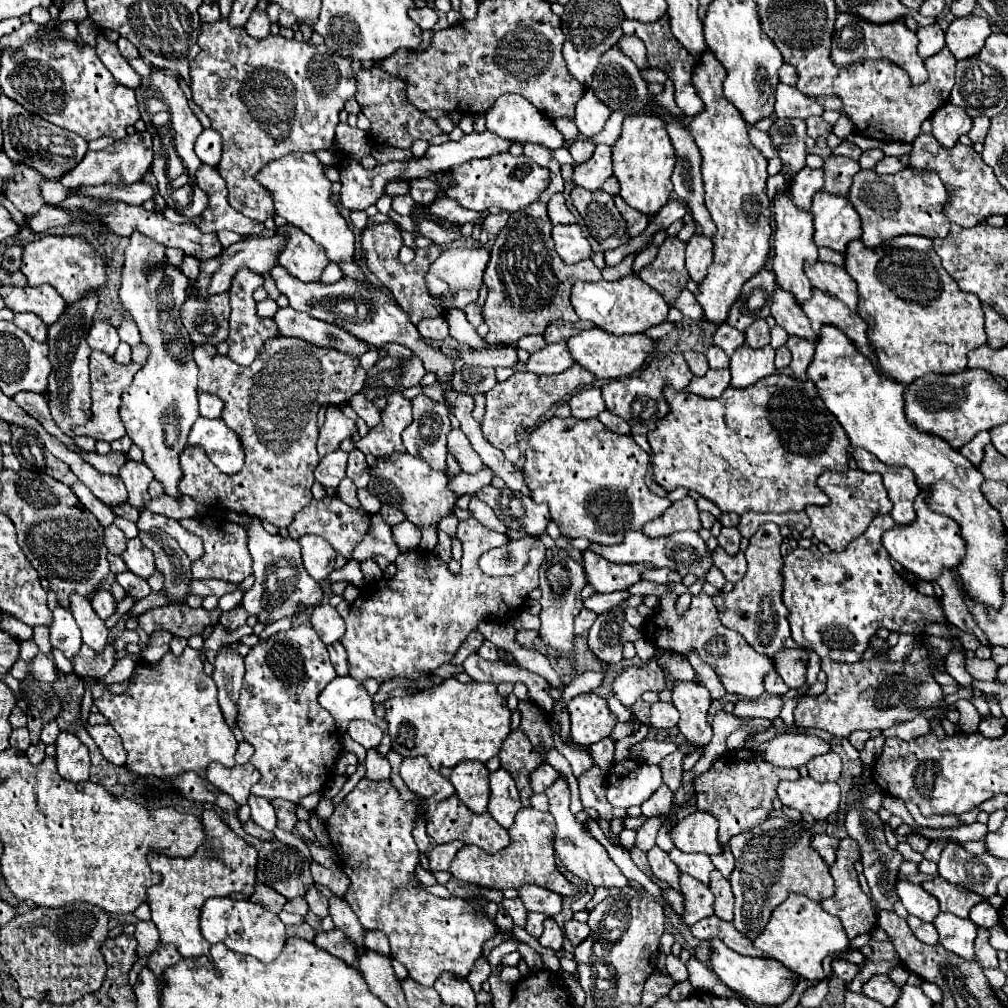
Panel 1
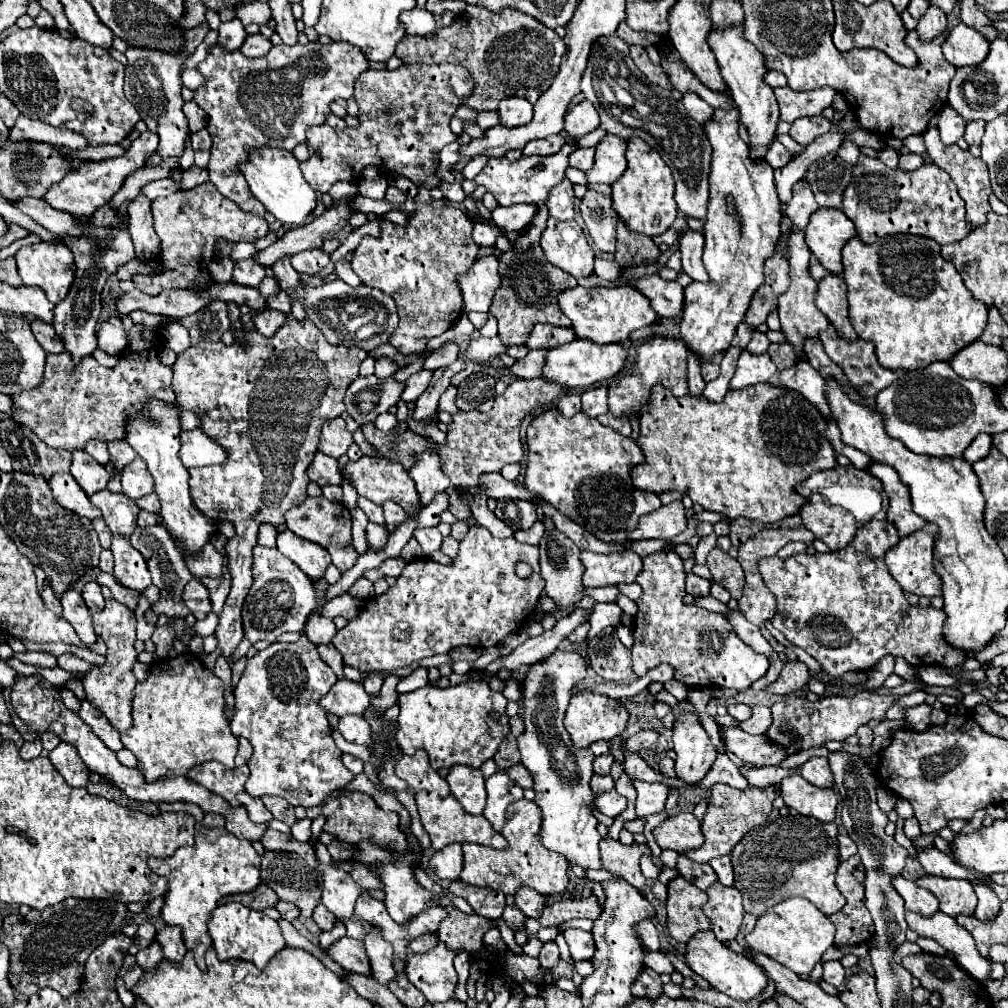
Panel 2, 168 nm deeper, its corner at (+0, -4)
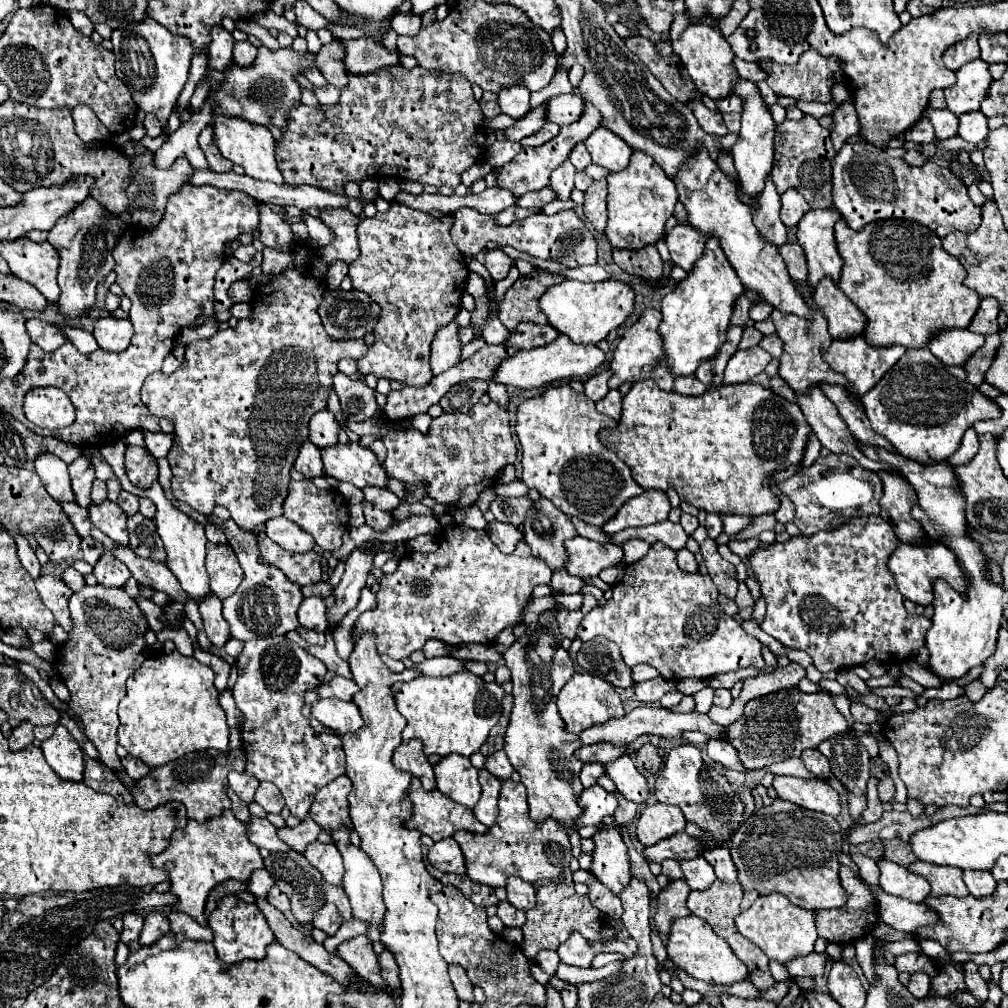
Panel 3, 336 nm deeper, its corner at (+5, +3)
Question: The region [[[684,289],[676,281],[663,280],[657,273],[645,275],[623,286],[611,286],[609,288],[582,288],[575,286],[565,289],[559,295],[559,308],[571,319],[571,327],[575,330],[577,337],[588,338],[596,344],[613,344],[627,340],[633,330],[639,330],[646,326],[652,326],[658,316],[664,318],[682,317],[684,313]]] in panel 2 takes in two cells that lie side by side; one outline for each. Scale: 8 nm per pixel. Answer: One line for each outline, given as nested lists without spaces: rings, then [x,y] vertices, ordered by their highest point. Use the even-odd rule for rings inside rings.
[[[655,273],[645,275],[631,284],[649,298],[651,307],[659,317],[682,317],[685,296],[684,289],[679,282],[663,280]]]
[[[632,284],[609,288],[582,288],[575,286],[565,289],[559,295],[559,308],[571,319],[571,327],[577,337],[588,338],[596,344],[613,344],[627,340],[633,330],[652,326],[658,315],[651,307],[651,301]]]

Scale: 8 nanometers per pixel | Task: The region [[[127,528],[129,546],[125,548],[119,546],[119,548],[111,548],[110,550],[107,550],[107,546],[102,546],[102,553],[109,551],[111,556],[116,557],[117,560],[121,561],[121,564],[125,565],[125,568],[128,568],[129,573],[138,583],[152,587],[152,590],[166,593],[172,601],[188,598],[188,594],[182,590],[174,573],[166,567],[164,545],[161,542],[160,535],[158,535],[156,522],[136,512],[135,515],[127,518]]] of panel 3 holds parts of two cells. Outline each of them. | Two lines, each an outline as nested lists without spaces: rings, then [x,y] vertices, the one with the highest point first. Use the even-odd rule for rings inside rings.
[[[136,512],[127,518],[129,547],[138,557],[165,562],[164,545],[158,535],[156,522]]]
[[[102,546],[102,553],[107,551],[111,556],[121,561],[125,568],[128,568],[131,576],[138,583],[152,587],[152,590],[166,593],[172,601],[188,598],[188,594],[182,590],[174,573],[166,567],[165,562],[138,557],[138,554],[134,553],[129,546],[125,548],[119,546],[119,548],[111,548],[110,550],[107,550],[107,546]]]

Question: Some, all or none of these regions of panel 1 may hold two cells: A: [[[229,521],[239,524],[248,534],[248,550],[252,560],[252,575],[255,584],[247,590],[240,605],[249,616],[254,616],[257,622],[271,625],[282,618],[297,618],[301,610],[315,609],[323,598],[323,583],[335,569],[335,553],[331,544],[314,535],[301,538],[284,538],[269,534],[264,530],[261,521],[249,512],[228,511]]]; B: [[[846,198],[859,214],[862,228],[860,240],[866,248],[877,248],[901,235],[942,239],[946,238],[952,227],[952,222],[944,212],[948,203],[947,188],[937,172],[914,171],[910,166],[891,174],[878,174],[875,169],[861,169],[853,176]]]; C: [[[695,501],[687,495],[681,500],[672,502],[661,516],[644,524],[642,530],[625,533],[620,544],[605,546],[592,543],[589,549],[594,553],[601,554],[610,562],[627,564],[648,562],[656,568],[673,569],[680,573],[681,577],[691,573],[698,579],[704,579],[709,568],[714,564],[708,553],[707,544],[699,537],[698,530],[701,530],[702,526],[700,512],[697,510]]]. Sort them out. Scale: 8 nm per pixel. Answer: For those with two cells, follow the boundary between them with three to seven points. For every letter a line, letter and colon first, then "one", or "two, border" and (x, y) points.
A: two, border (298, 539), (304, 569), (322, 584)
B: one
C: two, border (640, 531), (650, 537), (669, 535), (684, 529), (693, 529), (697, 532)

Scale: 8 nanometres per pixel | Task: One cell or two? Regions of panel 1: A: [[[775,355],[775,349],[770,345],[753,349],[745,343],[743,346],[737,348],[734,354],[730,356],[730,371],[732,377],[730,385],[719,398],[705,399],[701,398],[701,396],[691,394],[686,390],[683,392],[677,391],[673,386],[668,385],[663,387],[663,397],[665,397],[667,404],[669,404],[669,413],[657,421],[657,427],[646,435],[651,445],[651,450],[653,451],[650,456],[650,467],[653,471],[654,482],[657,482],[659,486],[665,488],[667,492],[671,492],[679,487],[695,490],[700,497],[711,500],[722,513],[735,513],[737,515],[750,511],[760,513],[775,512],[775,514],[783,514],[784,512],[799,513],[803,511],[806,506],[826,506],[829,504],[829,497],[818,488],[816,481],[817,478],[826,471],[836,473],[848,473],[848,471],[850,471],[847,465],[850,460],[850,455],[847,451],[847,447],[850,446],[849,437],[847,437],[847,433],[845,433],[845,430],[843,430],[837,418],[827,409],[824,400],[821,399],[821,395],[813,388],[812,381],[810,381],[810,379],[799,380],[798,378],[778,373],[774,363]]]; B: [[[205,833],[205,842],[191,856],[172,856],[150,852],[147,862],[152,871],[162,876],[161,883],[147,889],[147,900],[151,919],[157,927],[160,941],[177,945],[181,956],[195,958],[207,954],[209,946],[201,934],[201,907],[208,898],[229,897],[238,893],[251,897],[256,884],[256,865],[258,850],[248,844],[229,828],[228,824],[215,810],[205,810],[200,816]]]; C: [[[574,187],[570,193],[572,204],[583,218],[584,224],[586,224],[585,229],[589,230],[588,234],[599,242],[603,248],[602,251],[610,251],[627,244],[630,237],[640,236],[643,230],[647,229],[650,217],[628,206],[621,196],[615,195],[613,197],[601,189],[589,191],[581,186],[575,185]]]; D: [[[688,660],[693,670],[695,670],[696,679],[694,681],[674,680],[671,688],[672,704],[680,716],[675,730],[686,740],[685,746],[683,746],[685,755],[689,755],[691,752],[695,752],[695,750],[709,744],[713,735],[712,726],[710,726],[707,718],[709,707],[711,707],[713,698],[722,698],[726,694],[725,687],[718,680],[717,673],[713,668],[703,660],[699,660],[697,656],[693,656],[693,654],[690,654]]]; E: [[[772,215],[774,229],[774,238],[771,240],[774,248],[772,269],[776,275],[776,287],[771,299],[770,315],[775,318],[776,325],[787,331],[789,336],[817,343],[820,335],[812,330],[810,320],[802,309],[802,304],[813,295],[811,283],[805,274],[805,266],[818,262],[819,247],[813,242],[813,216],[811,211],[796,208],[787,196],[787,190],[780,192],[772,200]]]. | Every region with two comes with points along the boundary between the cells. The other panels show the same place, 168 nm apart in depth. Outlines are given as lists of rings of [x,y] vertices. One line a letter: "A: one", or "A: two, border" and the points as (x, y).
A: two, border (776, 372), (761, 377), (745, 387), (730, 385)
B: one
C: two, border (614, 197), (613, 203), (625, 222), (626, 234), (629, 237)
D: two, border (694, 680), (700, 683), (712, 698)
E: two, border (776, 285), (786, 290), (801, 305)

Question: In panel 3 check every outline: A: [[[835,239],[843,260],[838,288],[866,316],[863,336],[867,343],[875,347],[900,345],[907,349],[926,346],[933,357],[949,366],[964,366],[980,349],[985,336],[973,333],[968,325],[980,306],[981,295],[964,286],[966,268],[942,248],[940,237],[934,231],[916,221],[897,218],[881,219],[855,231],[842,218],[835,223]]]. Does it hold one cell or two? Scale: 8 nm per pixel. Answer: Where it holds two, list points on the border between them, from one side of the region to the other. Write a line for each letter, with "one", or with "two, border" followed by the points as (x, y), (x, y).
A: two, border (967, 328), (940, 328), (927, 341), (926, 346)

